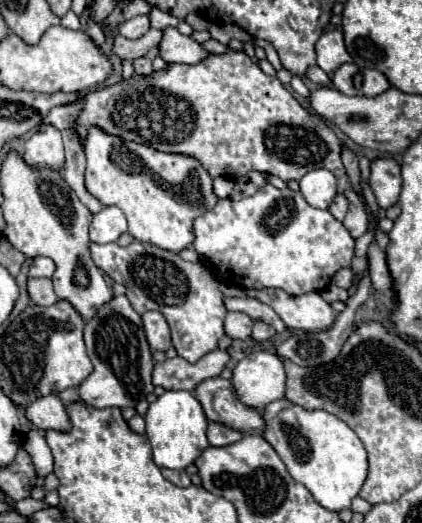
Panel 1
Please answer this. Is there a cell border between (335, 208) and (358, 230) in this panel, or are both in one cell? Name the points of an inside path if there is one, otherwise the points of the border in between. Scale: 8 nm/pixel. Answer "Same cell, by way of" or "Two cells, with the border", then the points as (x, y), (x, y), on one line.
Two cells, with the border (342, 221), (345, 219), (345, 216), (347, 215), (350, 204), (349, 199), (344, 195), (343, 189)

